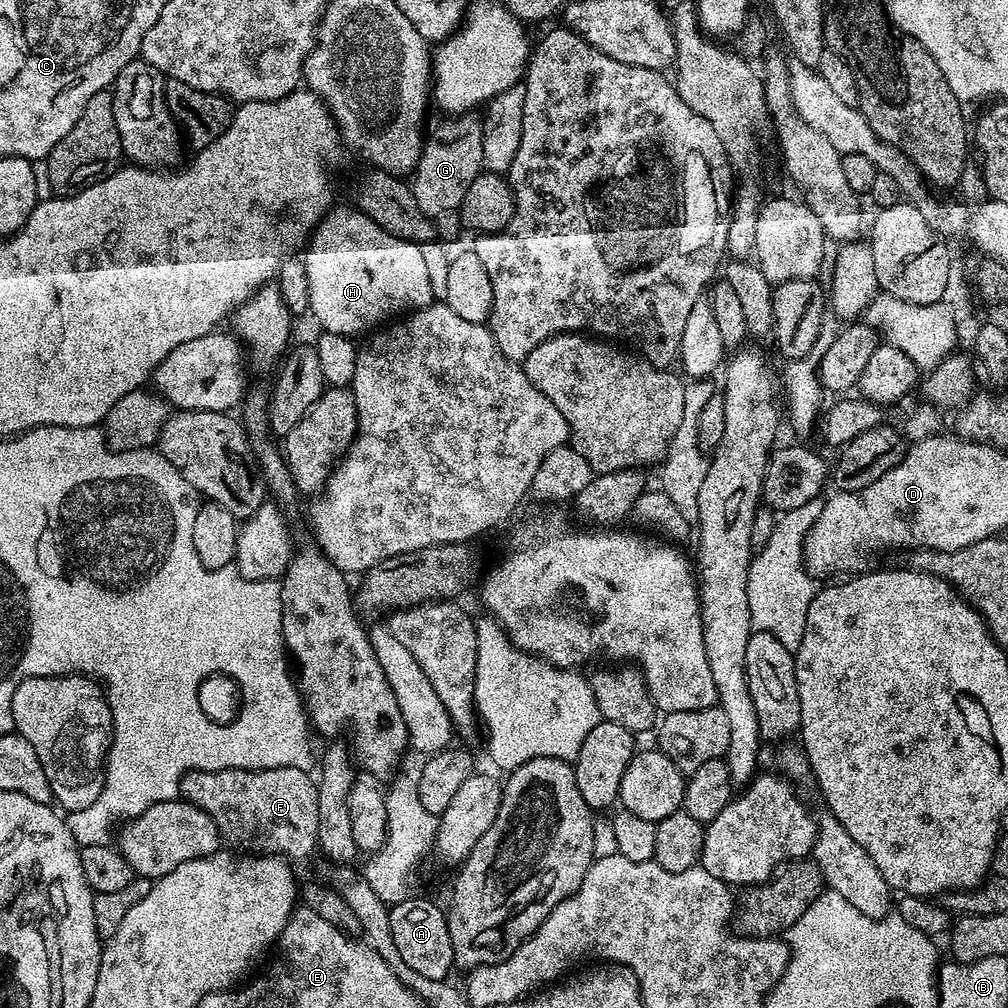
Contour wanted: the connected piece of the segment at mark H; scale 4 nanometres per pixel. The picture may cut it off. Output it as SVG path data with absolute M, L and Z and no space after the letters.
M355 207L338 208L324 217L302 256L306 278L310 278L311 319L316 319L325 332L357 338L398 313L413 312L433 303L420 245L388 234Z

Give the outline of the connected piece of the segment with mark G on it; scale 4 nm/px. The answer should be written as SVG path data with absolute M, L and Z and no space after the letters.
M460 114L445 120L448 121L433 136L431 133L427 137L420 161L416 164L410 180L412 193L422 214L433 218L444 216L447 212L455 213L462 198L466 198L466 190L470 190L470 182L474 182L474 178L480 175L484 168L484 126L481 117L476 117L476 114Z

